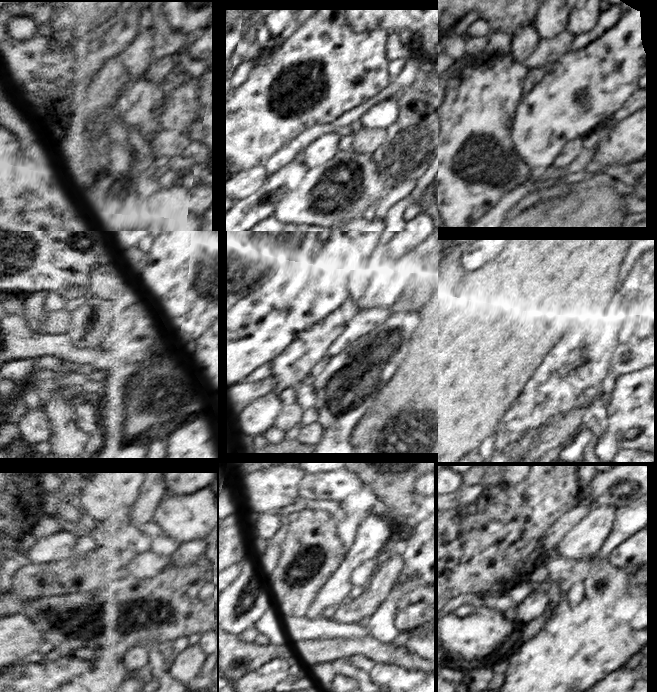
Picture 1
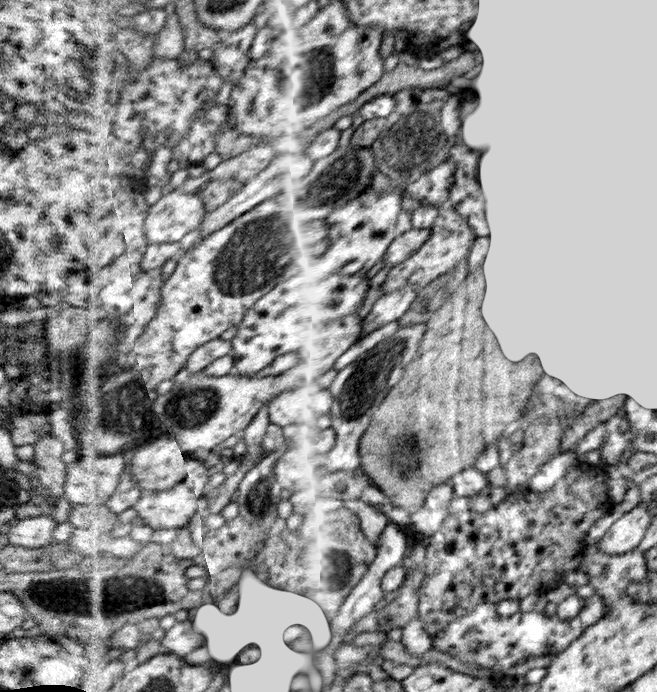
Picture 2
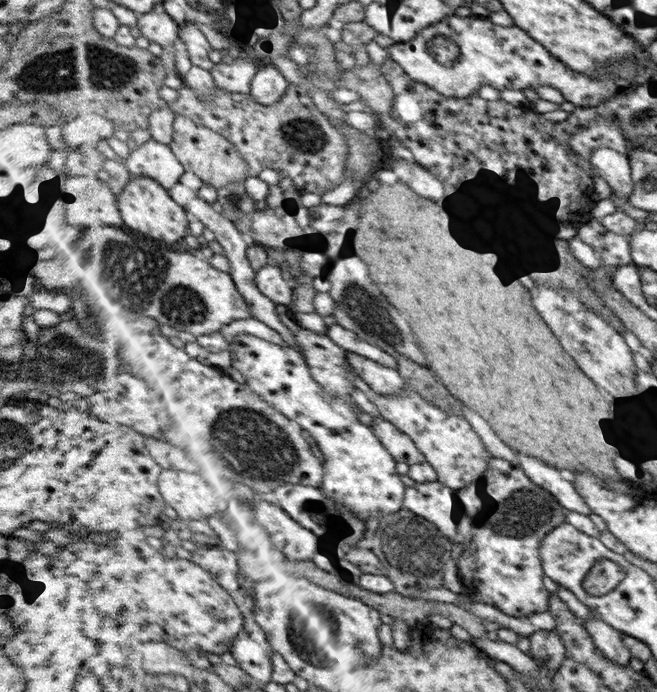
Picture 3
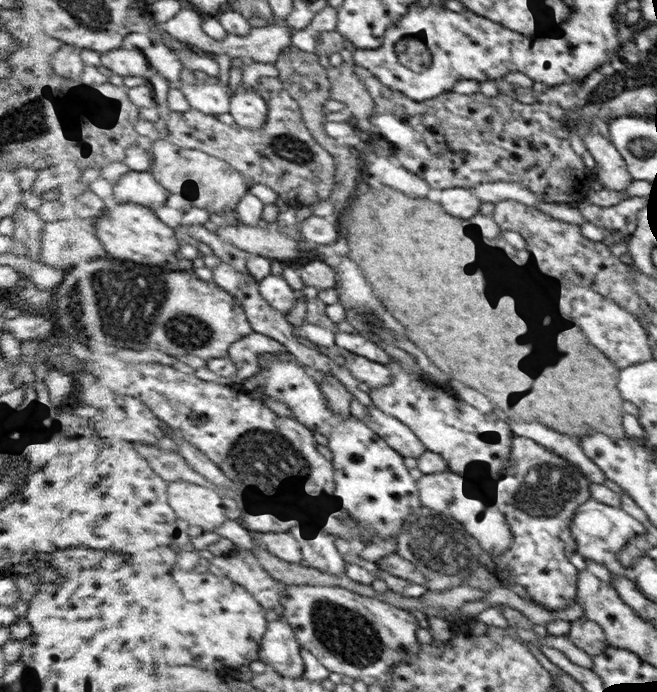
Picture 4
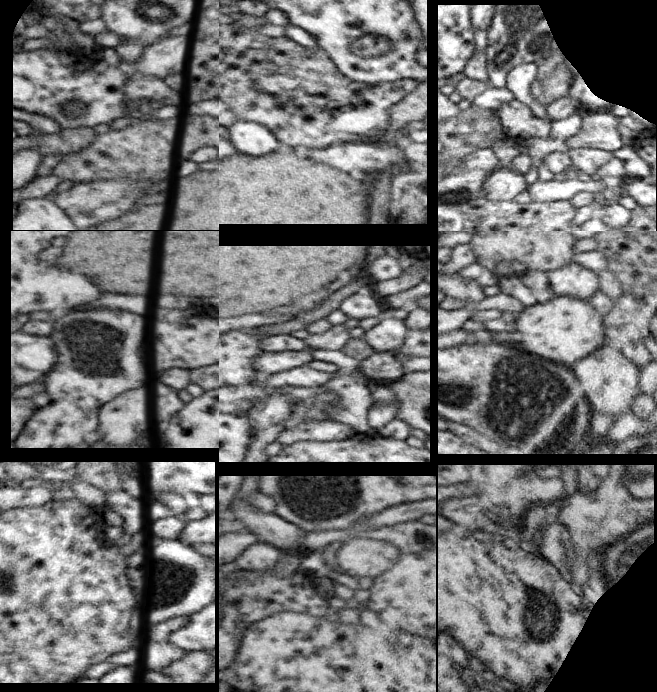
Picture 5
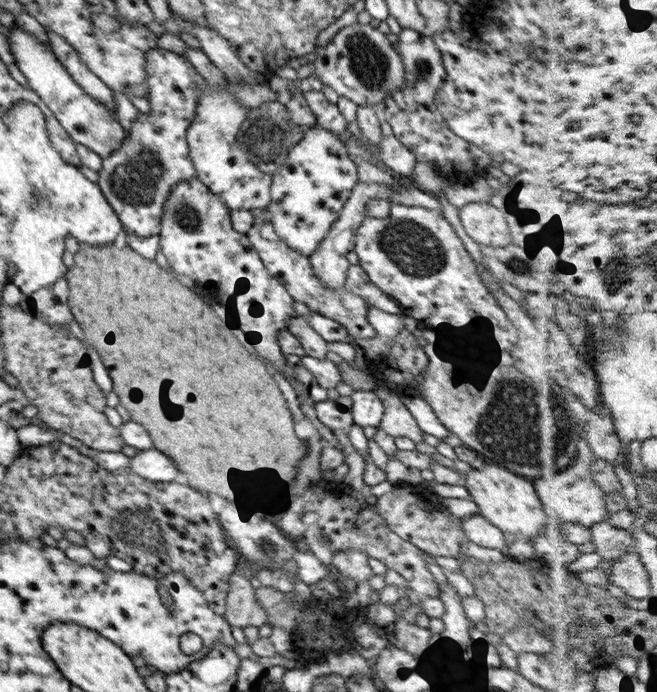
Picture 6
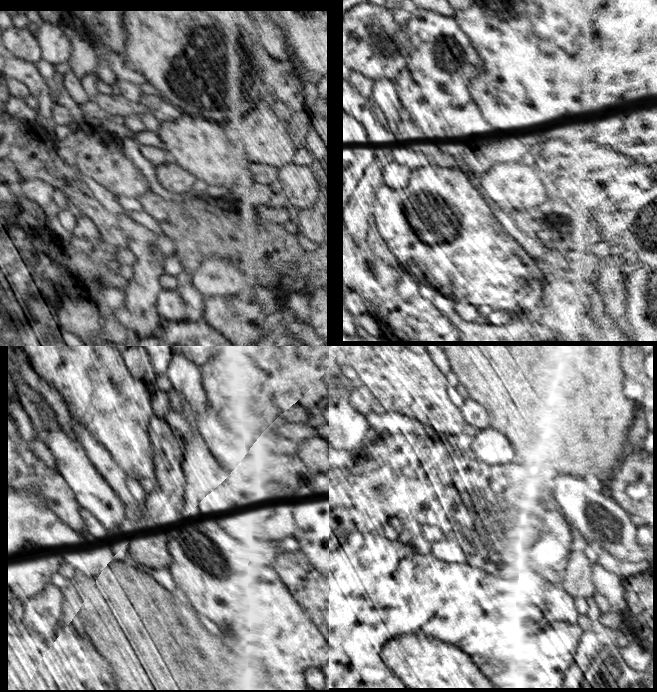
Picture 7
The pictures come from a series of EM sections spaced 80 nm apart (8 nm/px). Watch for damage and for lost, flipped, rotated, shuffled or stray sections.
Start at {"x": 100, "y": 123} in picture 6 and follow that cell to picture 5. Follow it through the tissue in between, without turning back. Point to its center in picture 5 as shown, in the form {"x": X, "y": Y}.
{"x": 20, "y": 358}

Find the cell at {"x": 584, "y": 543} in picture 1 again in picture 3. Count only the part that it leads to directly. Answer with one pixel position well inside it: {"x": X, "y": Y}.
{"x": 610, "y": 163}

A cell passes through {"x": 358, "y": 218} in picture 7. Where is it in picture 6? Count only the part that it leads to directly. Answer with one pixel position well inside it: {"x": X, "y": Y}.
{"x": 329, "y": 262}

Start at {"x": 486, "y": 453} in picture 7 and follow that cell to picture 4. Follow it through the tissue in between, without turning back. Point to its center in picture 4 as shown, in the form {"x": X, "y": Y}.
{"x": 459, "y": 202}

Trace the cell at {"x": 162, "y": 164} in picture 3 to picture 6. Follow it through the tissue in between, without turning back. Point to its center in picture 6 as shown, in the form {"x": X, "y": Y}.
{"x": 480, "y": 532}

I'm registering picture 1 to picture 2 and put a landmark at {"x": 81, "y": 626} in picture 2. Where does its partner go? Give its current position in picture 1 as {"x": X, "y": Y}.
{"x": 95, "y": 651}

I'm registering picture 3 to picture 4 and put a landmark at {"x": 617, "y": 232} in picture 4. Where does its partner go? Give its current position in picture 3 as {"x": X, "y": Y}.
{"x": 614, "y": 256}

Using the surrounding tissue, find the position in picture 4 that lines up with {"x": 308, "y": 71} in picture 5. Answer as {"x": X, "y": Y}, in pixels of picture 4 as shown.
{"x": 452, "y": 116}

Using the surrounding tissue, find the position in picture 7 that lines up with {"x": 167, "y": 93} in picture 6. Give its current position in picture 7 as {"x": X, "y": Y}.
{"x": 161, "y": 467}

